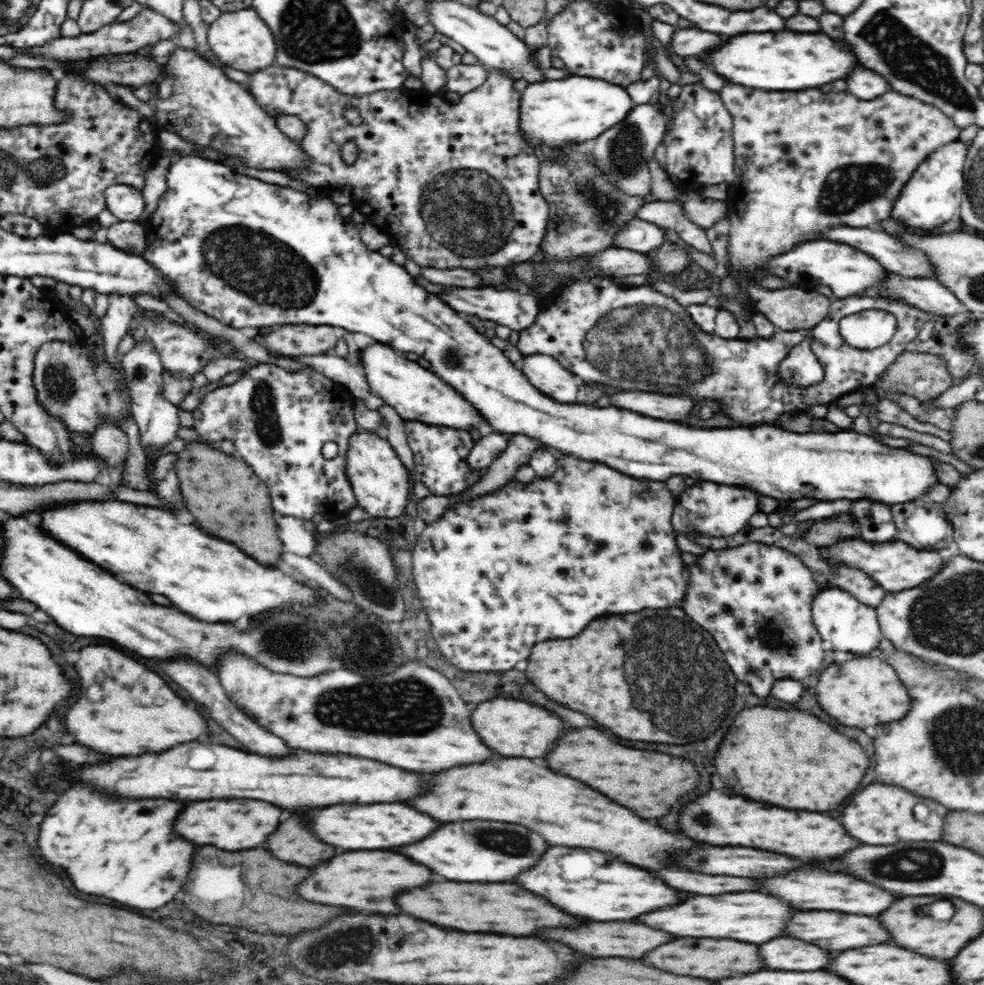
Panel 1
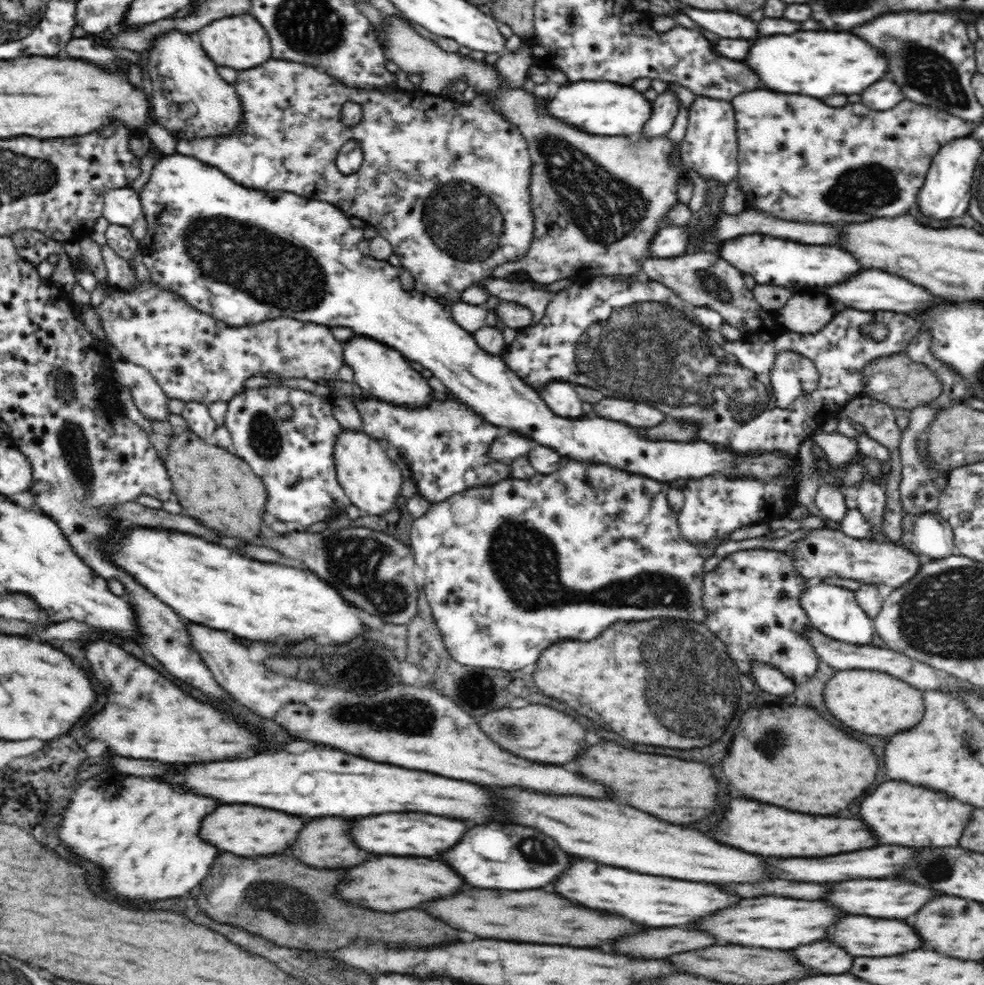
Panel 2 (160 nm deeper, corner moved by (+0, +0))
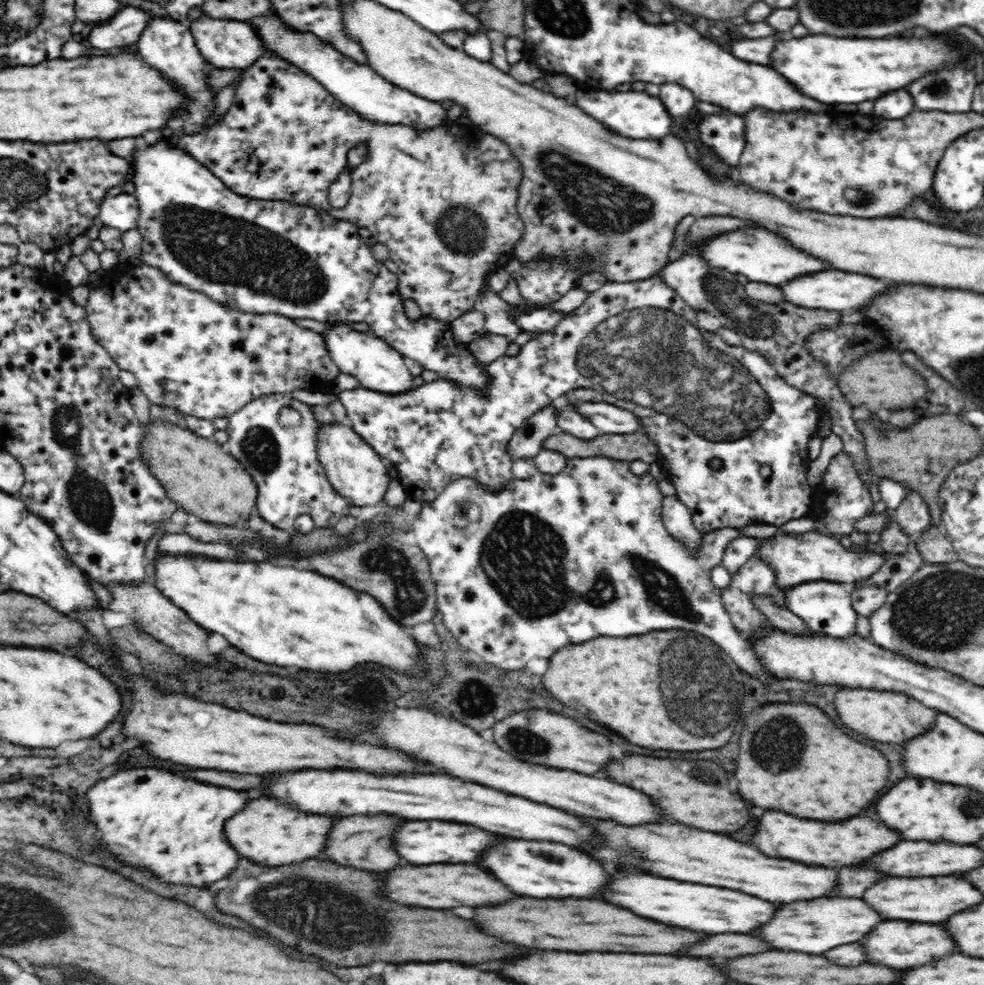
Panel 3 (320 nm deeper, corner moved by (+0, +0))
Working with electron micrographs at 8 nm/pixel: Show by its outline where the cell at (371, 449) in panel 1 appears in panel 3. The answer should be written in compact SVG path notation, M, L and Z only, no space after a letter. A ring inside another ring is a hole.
M337 422L324 424L324 428L318 434L318 453L320 461L326 467L327 478L331 485L335 487L338 495L348 499L354 506L372 506L382 502L387 496L387 490L392 478L388 473L388 463L375 451L354 429L341 425Z

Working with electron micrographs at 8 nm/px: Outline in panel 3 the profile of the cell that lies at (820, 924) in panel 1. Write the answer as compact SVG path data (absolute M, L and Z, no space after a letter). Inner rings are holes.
M888 920L878 930L870 942L874 960L880 960L892 968L900 966L916 966L916 962L928 962L928 958L936 958L936 954L954 954L952 942L940 934L940 926L934 924L918 924L918 922L896 922Z

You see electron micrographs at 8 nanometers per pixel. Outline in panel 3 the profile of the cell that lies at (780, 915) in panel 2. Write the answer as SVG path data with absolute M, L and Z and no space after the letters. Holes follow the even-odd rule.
M816 898L812 902L782 904L772 922L758 930L758 936L780 950L824 954L824 950L832 950L832 946L856 942L856 938L860 938L868 926L876 926L876 922L884 922L884 918L876 918L860 898Z

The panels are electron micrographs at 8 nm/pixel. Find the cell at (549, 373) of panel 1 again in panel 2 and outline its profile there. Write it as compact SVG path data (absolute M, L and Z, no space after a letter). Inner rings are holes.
M550 380L540 390L543 401L558 415L576 417L576 414L586 414L582 408L583 400L576 394L572 382ZM574 414L574 416L570 416Z

